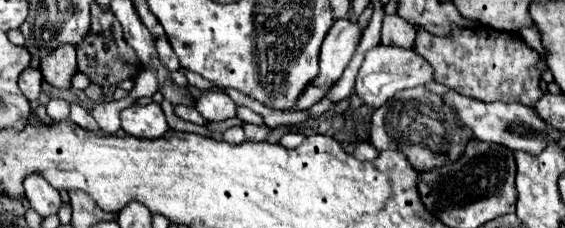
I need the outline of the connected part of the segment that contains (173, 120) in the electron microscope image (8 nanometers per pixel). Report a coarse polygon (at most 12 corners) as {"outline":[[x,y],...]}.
{"outline":[[162,101],[161,108],[170,129],[210,137],[210,130],[182,120],[173,105]]}

